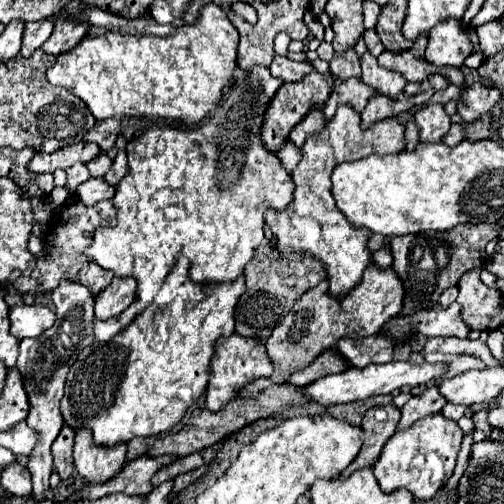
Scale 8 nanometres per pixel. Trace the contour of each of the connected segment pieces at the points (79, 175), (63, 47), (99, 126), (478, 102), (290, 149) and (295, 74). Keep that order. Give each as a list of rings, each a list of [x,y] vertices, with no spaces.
[[[73,164],[71,168],[67,168],[67,186],[71,186],[71,190],[75,190],[77,184],[85,182],[89,176],[91,174],[85,164]]]
[[[57,20],[53,34],[49,36],[49,40],[41,46],[41,50],[49,56],[59,56],[71,48],[75,48],[87,34],[87,24],[75,24],[75,22],[63,22]]]
[[[109,118],[105,122],[97,122],[85,136],[85,142],[95,142],[103,152],[109,152],[115,146],[119,134],[119,120]]]
[[[475,82],[473,86],[463,90],[457,102],[457,112],[465,122],[477,122],[483,114],[491,114],[499,100],[501,92],[497,88],[487,88],[487,84]]]
[[[287,142],[287,144],[277,152],[277,156],[279,156],[283,168],[285,168],[289,174],[297,168],[297,164],[299,164],[299,160],[301,160],[301,152],[299,152],[291,142]]]
[[[275,56],[271,64],[271,74],[283,82],[299,82],[303,76],[307,76],[313,70],[313,64],[309,60],[293,62],[287,56]]]

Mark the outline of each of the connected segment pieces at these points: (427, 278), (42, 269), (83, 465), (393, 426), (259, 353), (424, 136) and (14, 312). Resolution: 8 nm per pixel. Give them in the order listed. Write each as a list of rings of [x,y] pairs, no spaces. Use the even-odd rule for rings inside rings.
[[[459,224],[453,230],[439,234],[419,234],[419,236],[395,236],[391,238],[391,254],[393,254],[393,270],[401,278],[405,290],[403,310],[397,318],[413,316],[413,312],[429,310],[437,304],[443,290],[457,286],[459,278],[471,270],[481,268],[485,264],[485,246],[489,240],[497,238],[501,232],[499,224]]]
[[[69,198],[65,202],[65,206],[61,210],[57,210],[55,218],[51,220],[51,226],[45,234],[45,250],[37,256],[37,268],[35,272],[31,274],[31,278],[19,278],[15,280],[13,288],[19,292],[19,294],[43,294],[43,292],[53,292],[59,284],[59,280],[63,278],[69,278],[69,280],[75,280],[75,282],[81,282],[85,286],[91,288],[93,294],[99,294],[103,288],[107,288],[113,280],[113,274],[103,270],[101,266],[97,266],[87,254],[85,254],[85,248],[91,246],[91,240],[93,240],[93,232],[95,228],[109,216],[115,214],[115,206],[111,200],[105,200],[105,202],[99,202],[95,206],[85,206],[83,202],[75,200],[75,198]]]
[[[87,428],[75,434],[75,468],[85,484],[103,484],[117,476],[125,466],[127,444],[117,444],[113,448],[103,448],[93,442]]]
[[[387,404],[387,406],[377,406],[377,408],[371,408],[367,410],[367,414],[363,416],[363,422],[361,422],[361,430],[363,430],[363,448],[361,452],[357,454],[357,458],[349,464],[347,470],[343,470],[343,480],[347,476],[351,476],[353,472],[357,472],[359,468],[371,468],[385,442],[395,434],[397,430],[397,422],[399,422],[399,408],[395,408],[393,404]]]
[[[233,334],[229,338],[219,338],[217,344],[219,344],[217,352],[215,352],[211,366],[209,366],[209,384],[207,384],[207,394],[205,394],[207,408],[211,412],[223,410],[225,404],[229,404],[231,398],[235,398],[243,386],[251,384],[257,378],[263,378],[263,376],[267,378],[273,372],[273,364],[271,364],[267,350],[261,342]]]
[[[429,104],[415,112],[413,118],[419,126],[421,142],[441,142],[441,138],[447,134],[451,126],[451,118],[447,116],[445,108],[441,104]]]
[[[13,306],[9,312],[9,320],[11,320],[11,334],[15,338],[35,338],[41,332],[45,332],[47,328],[51,328],[55,324],[55,312],[49,310],[47,306]]]

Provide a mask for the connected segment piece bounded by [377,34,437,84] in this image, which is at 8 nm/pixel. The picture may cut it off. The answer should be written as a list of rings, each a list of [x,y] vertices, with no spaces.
[[[427,34],[419,36],[409,50],[399,52],[399,54],[385,50],[377,60],[383,68],[395,70],[395,72],[403,74],[409,82],[421,84],[423,80],[427,80],[431,74],[437,72],[437,68],[427,64],[427,60],[425,60],[425,46],[427,46]]]

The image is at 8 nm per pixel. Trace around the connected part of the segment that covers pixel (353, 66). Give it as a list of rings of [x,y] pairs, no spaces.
[[[347,50],[343,54],[335,54],[331,64],[331,74],[337,80],[349,80],[349,78],[361,78],[361,64],[355,50]]]

